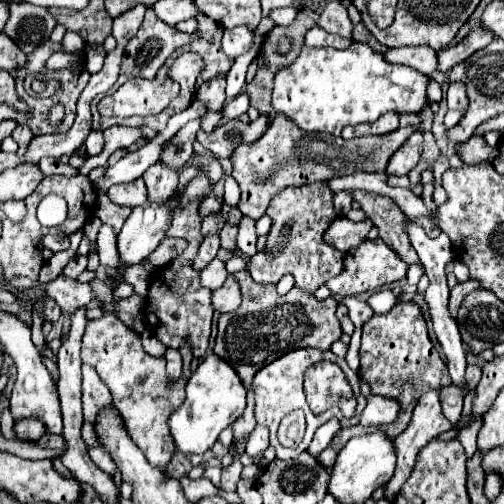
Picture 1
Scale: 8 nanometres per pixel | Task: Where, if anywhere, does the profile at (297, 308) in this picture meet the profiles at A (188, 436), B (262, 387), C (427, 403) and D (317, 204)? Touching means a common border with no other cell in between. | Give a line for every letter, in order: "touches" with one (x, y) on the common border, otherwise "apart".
A: touches (240, 381)
B: touches (269, 363)
C: apart
D: touches (251, 275)

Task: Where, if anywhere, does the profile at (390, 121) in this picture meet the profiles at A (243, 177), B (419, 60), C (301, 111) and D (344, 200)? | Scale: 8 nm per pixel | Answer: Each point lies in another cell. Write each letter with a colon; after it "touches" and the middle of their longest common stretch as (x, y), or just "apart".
A: touches (368, 134)
B: apart
C: touches (371, 121)
D: apart

